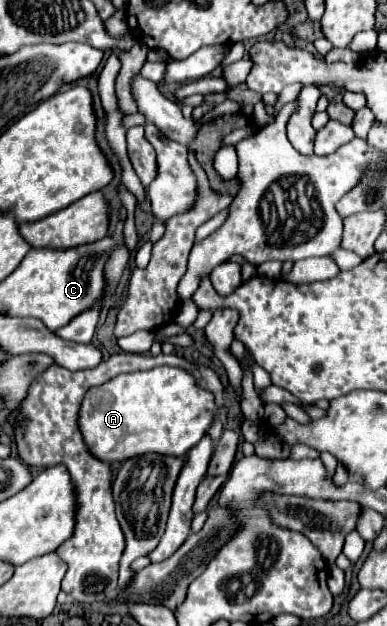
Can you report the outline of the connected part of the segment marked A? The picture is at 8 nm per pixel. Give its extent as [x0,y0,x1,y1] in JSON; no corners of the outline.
[79,367,217,461]

